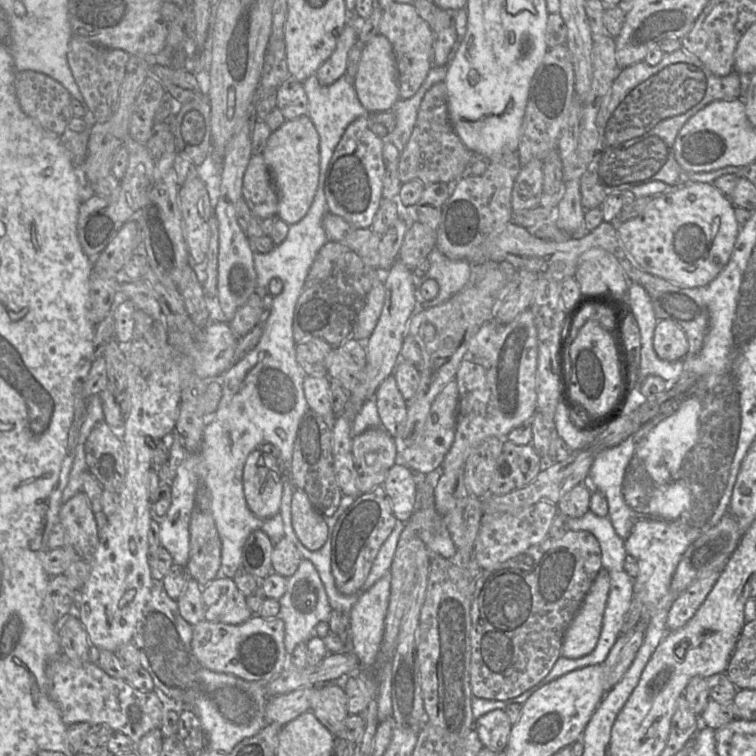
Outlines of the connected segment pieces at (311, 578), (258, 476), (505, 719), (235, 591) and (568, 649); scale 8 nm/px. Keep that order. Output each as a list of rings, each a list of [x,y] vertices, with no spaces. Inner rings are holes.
[[[303,558],[297,571],[287,578],[286,592],[278,602],[280,604],[278,617],[285,625],[284,644],[288,655],[293,653],[298,644],[307,642],[314,635],[318,623],[327,622],[329,624],[332,608],[316,568],[307,559]]]
[[[253,450],[243,469],[243,490],[249,510],[260,519],[280,514],[284,487],[284,473],[276,460],[260,451]]]
[[[495,709],[475,720],[474,729],[483,745],[500,753],[505,751],[513,725],[504,709]]]
[[[219,575],[202,589],[204,620],[240,625],[253,616],[233,579]]]
[[[602,568],[565,633],[562,656],[577,659],[594,650],[600,637],[609,591],[610,576]]]

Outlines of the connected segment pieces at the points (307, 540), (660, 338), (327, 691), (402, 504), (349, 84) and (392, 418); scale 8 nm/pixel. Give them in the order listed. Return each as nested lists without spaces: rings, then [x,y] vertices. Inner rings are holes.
[[[299,489],[292,494],[291,522],[297,538],[308,550],[319,550],[325,544],[328,537],[326,518]]]
[[[658,320],[653,347],[659,358],[666,361],[683,359],[688,352],[688,341],[683,329],[669,320]]]
[[[342,681],[327,684],[314,694],[311,712],[337,739],[343,722],[349,716],[347,696]]]
[[[403,463],[394,464],[383,483],[396,519],[406,523],[417,509],[416,475]]]
[[[314,74],[303,82],[304,90],[308,98],[307,116],[312,120],[320,139],[319,180],[321,176],[326,176],[330,160],[349,124],[359,117],[369,117],[371,114],[358,100],[353,81],[345,74],[335,83],[329,86],[323,86]]]
[[[394,374],[379,385],[374,400],[384,428],[392,437],[396,437],[406,422],[407,401],[398,388]]]

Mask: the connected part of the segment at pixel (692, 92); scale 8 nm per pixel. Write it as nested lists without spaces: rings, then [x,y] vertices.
[[[683,48],[665,53],[655,66],[641,61],[622,69],[612,84],[607,107],[598,113],[596,152],[580,178],[581,202],[584,209],[587,211],[601,207],[609,195],[619,194],[652,181],[661,181],[671,187],[680,187],[688,183],[689,173],[678,164],[673,151],[679,130],[691,116],[707,104],[716,100],[741,98],[740,95],[739,73],[733,70],[726,76],[717,76],[695,55]]]

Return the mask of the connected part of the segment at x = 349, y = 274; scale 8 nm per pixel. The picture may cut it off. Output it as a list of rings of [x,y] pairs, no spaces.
[[[328,241],[319,250],[295,307],[293,320],[295,342],[320,338],[333,347],[342,344],[351,337],[368,293],[378,281],[382,280],[380,270],[366,265],[348,246]]]

